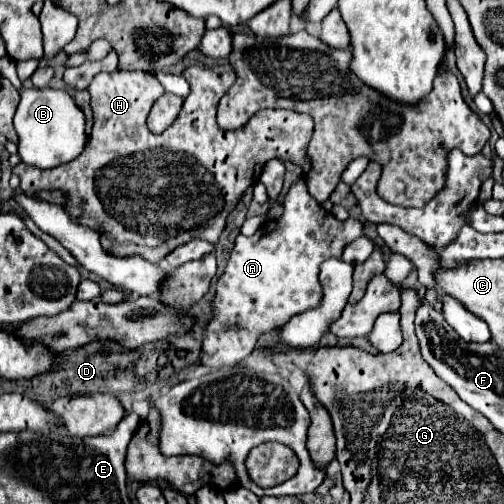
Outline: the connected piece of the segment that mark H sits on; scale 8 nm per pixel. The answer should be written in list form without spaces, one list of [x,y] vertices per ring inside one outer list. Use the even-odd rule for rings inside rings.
[[[229,64],[221,68],[195,66],[195,68],[187,68],[183,76],[191,84],[191,94],[185,98],[183,108],[177,120],[173,122],[173,126],[169,126],[161,134],[153,134],[147,128],[147,117],[153,103],[162,95],[162,85],[159,80],[145,72],[127,72],[127,70],[97,74],[89,86],[95,124],[83,154],[51,170],[31,168],[29,164],[21,162],[19,166],[13,168],[13,174],[17,174],[21,180],[21,192],[27,196],[33,196],[37,190],[65,190],[67,194],[65,210],[69,212],[71,220],[97,230],[101,234],[103,246],[109,248],[111,254],[131,256],[131,254],[143,252],[141,256],[143,258],[149,256],[147,260],[151,260],[153,254],[165,256],[173,248],[197,236],[215,244],[227,224],[229,212],[239,204],[245,190],[253,186],[255,180],[259,180],[263,166],[271,158],[299,164],[303,172],[311,170],[311,162],[307,158],[307,146],[313,134],[311,116],[299,114],[293,110],[263,110],[251,116],[251,120],[243,128],[221,130],[217,126],[217,104],[221,96],[225,96],[235,82],[233,68]],[[95,222],[99,222],[103,228],[95,228]]]

